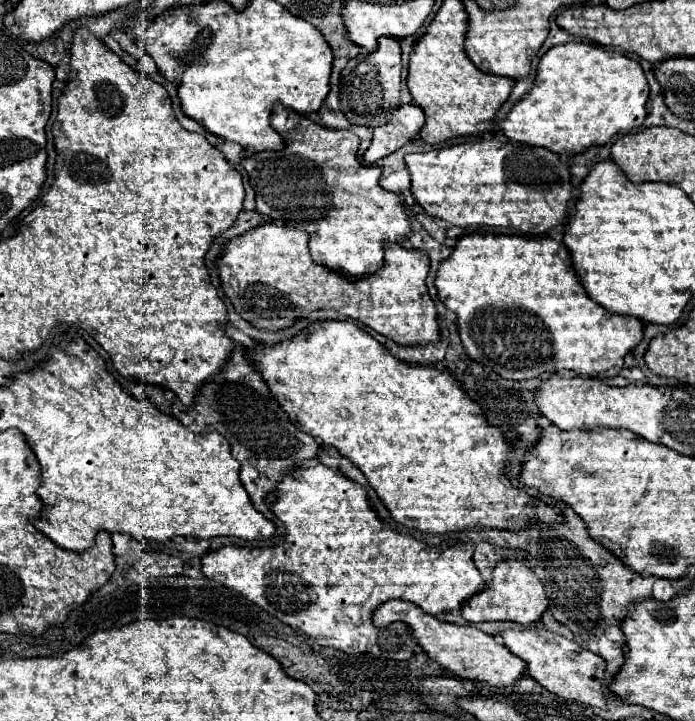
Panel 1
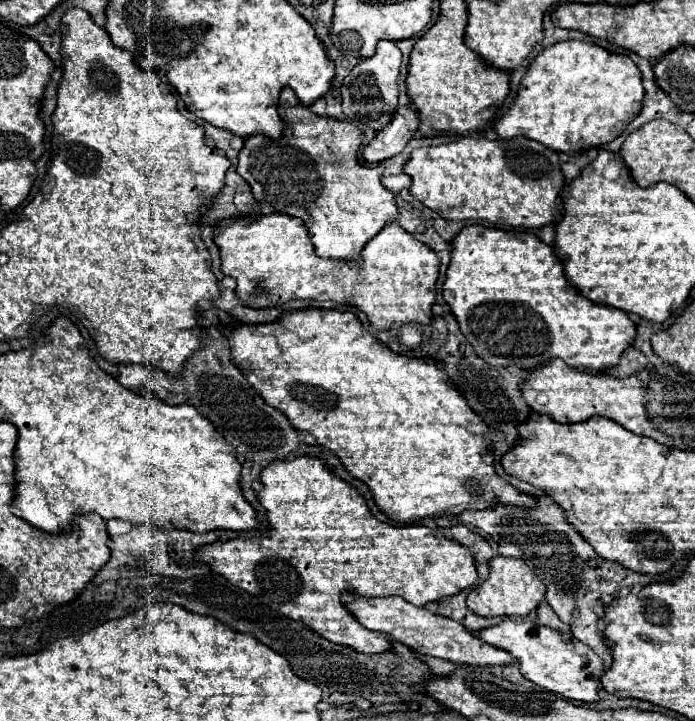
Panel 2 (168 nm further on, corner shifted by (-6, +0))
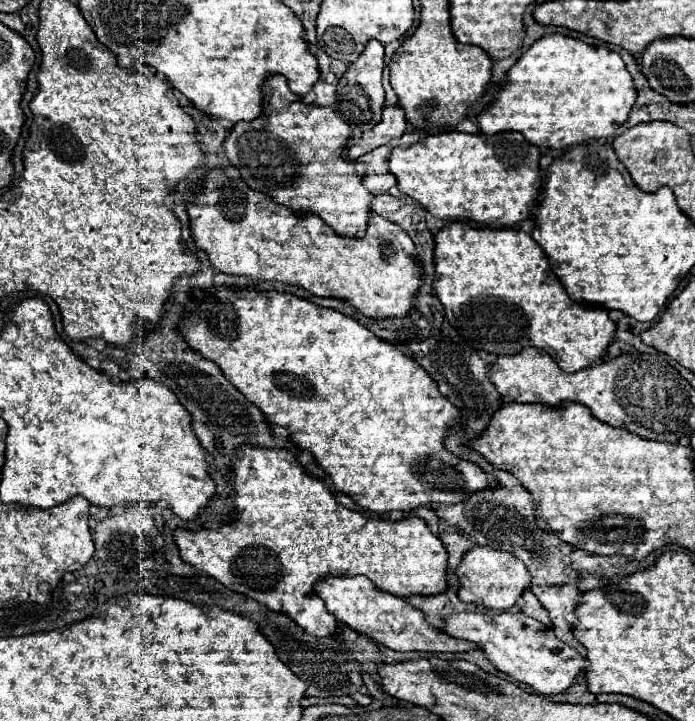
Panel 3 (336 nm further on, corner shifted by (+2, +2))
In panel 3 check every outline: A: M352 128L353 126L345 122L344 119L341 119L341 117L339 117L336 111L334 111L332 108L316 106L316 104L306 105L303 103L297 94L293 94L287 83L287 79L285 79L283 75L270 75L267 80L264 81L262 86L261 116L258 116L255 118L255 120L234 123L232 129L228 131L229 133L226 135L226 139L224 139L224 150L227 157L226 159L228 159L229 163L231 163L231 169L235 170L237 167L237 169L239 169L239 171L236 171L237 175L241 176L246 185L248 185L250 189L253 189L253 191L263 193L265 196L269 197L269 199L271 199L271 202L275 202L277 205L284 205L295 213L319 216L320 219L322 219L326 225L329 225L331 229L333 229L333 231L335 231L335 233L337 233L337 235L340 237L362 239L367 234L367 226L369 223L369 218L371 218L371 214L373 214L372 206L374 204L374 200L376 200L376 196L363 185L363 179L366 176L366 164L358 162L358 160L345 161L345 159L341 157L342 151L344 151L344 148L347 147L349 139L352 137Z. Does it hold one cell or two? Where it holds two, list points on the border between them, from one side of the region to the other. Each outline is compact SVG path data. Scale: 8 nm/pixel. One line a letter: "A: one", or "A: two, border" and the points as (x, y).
A: one

